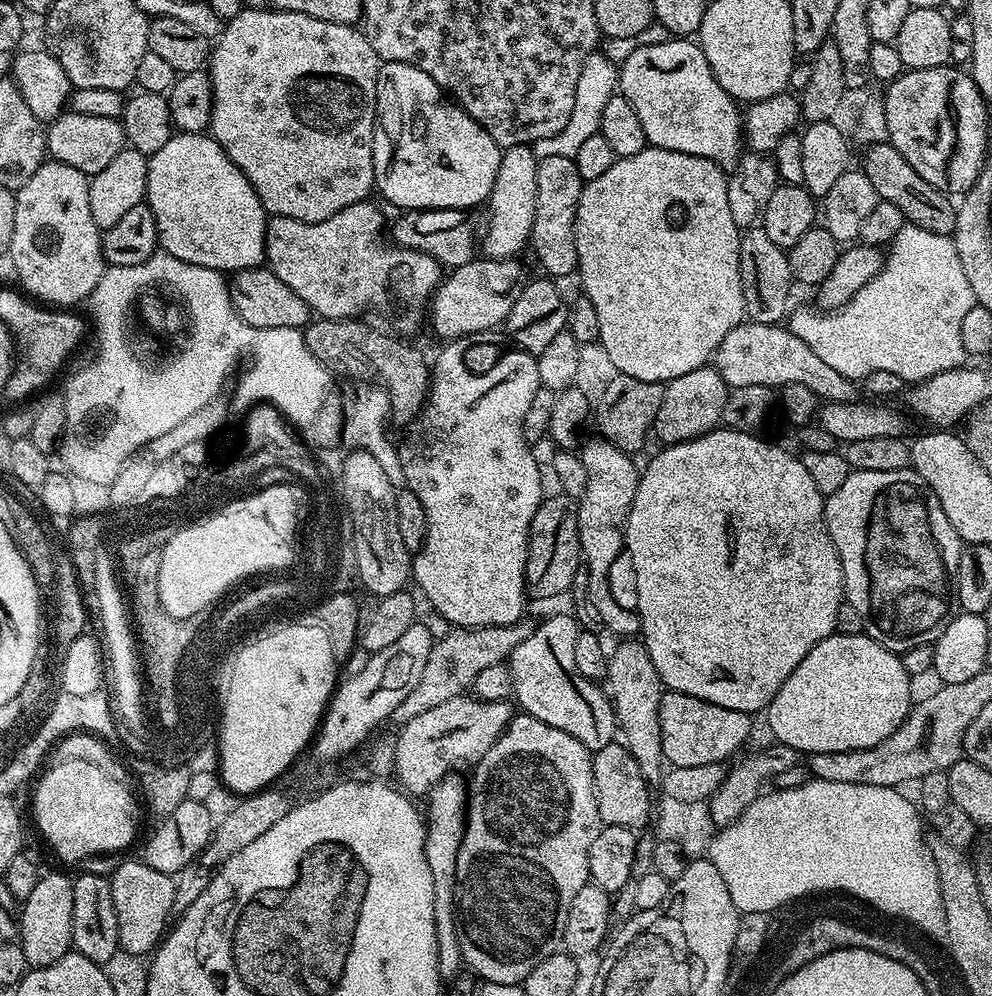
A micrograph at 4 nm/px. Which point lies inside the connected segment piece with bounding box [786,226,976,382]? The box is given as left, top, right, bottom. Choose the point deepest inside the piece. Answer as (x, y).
(908, 319)

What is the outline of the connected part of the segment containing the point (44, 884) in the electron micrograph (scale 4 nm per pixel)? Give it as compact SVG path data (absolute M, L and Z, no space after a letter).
M48 872L37 879L30 898L22 901L21 912L18 912L20 941L24 963L29 969L50 966L58 962L72 948L72 923L74 922L73 877L63 876L60 872Z

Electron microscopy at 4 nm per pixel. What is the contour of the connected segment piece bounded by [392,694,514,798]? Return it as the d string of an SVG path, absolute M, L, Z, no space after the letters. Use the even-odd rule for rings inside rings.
M472 694L450 698L410 722L401 725L400 734L392 745L394 780L409 797L427 797L438 781L460 768L475 765L486 750L498 742L514 715L508 700L482 700Z

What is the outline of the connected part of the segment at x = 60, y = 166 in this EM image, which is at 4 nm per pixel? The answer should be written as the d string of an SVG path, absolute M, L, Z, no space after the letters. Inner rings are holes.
M48 158L41 168L34 170L30 182L15 189L10 261L16 267L19 287L45 305L76 306L72 304L87 301L104 273L106 261L100 245L102 230L94 222L94 214L90 214L88 181L89 177L82 170Z

